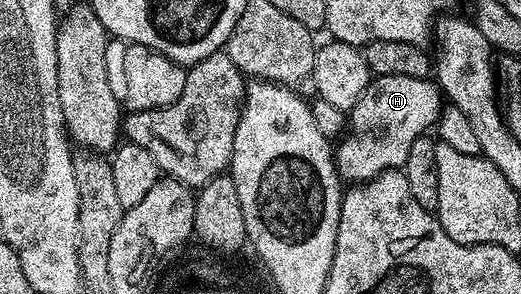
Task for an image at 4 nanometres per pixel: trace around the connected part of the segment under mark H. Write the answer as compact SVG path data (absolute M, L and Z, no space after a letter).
M383 75L373 77L369 86L359 95L352 109L347 113L347 128L335 145L337 175L342 182L360 183L377 176L384 169L401 169L407 159L407 151L411 151L411 143L415 139L426 136L441 118L443 94L436 80L424 77L411 79L411 75Z

